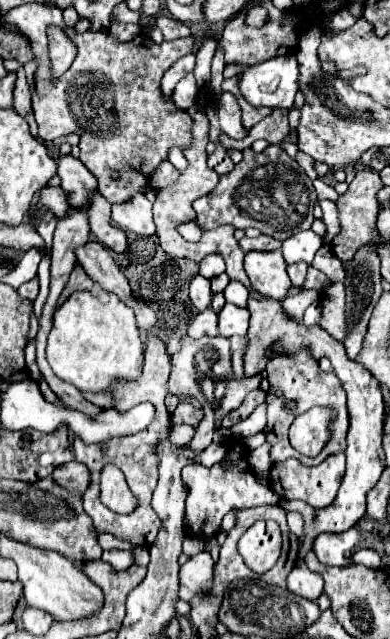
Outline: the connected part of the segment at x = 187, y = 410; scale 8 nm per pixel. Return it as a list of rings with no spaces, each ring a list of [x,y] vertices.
[[[181,402],[173,411],[173,424],[197,428],[204,417],[202,409],[196,409],[188,402]]]

